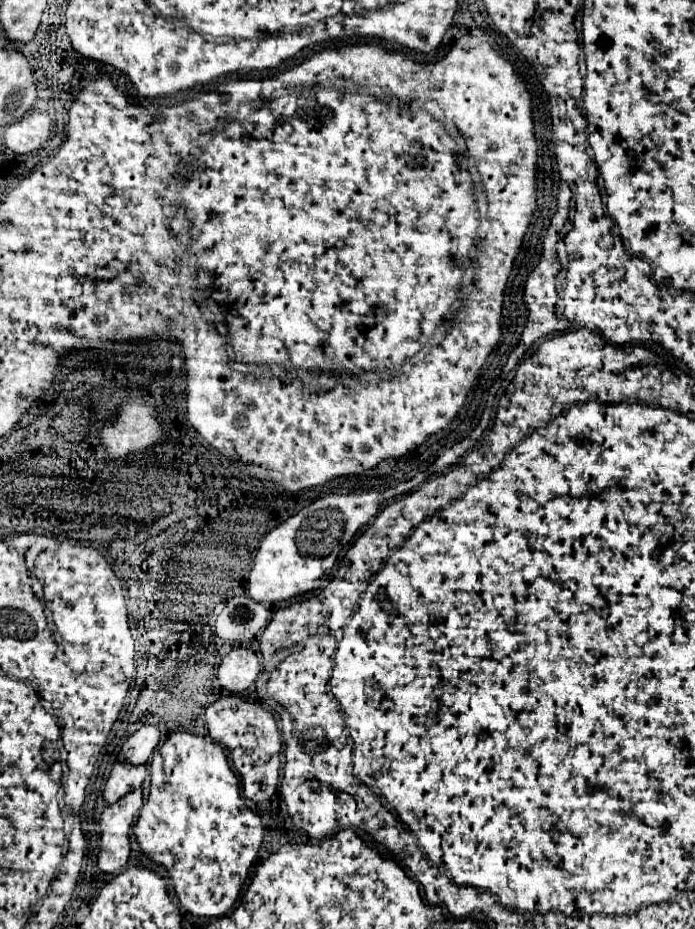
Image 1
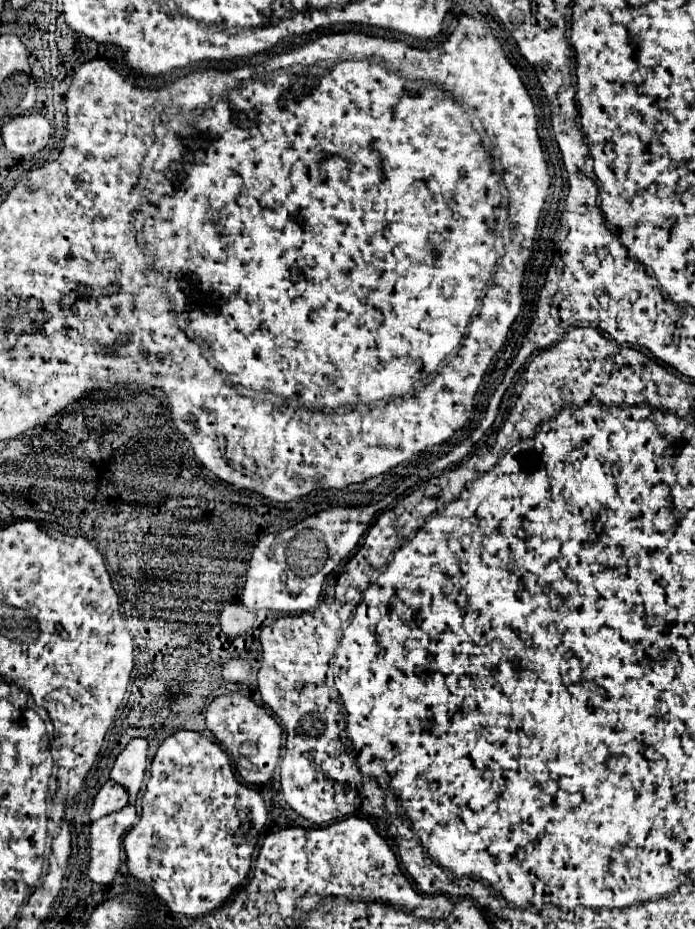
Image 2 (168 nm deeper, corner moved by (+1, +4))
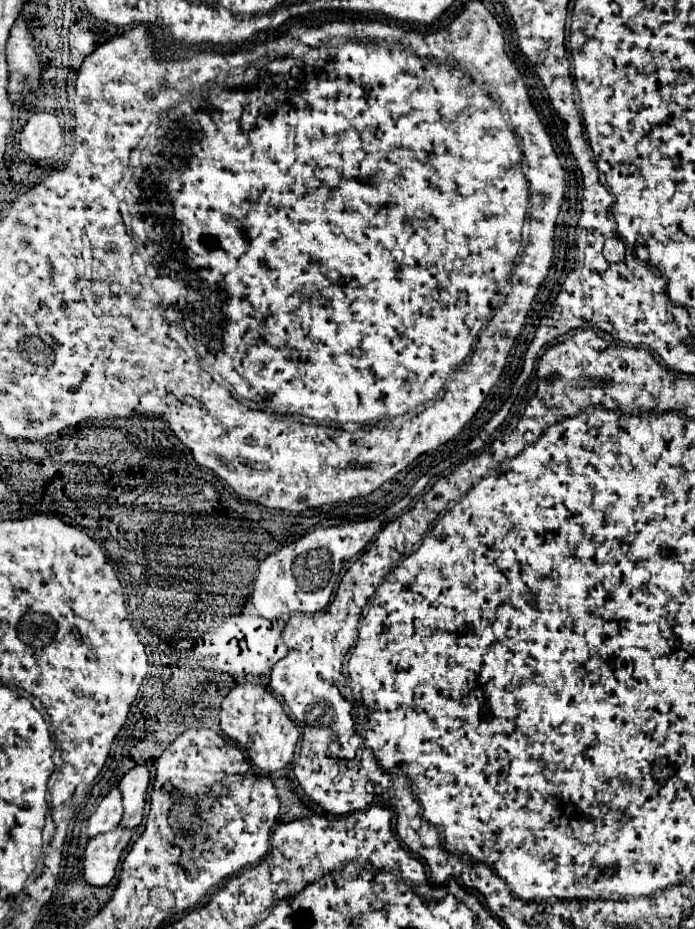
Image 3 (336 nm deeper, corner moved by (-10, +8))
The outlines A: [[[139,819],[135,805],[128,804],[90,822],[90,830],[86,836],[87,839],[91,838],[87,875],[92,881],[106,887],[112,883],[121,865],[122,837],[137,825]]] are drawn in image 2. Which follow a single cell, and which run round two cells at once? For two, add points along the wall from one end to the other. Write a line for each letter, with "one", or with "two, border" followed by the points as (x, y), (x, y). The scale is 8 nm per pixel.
A: one

